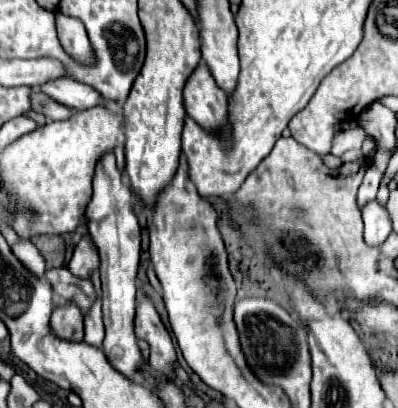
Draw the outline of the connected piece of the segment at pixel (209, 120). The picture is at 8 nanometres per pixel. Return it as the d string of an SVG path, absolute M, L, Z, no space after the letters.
M201 61L183 89L185 111L209 131L227 131L227 95Z

